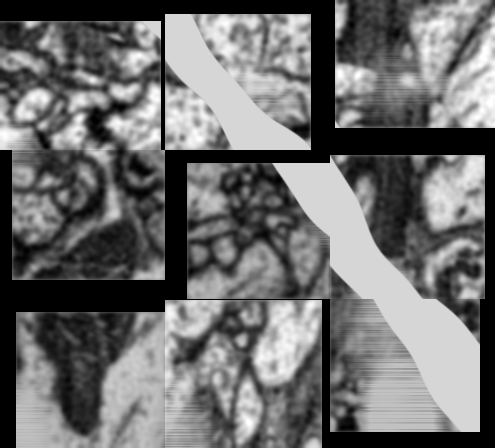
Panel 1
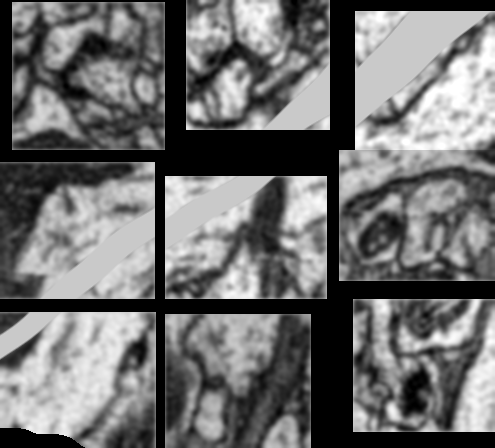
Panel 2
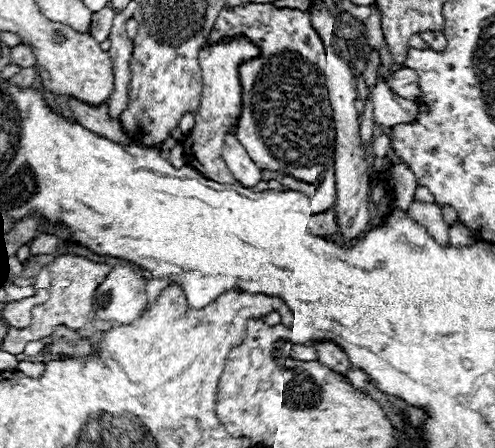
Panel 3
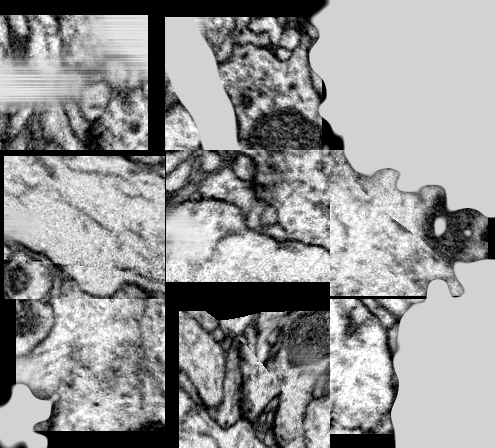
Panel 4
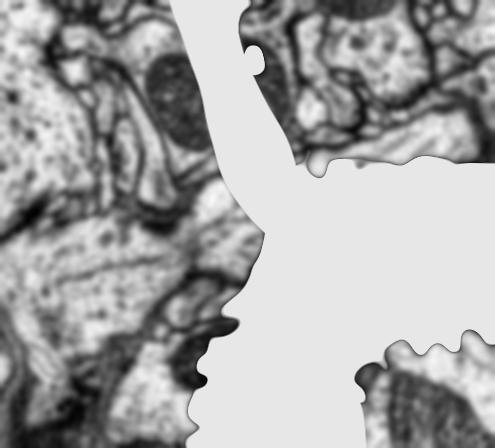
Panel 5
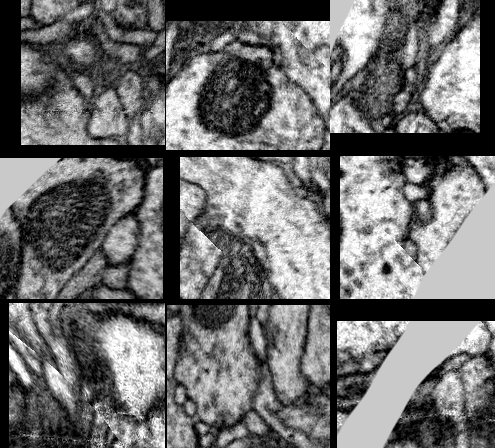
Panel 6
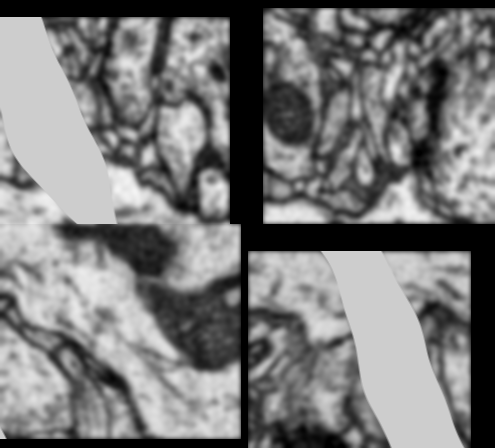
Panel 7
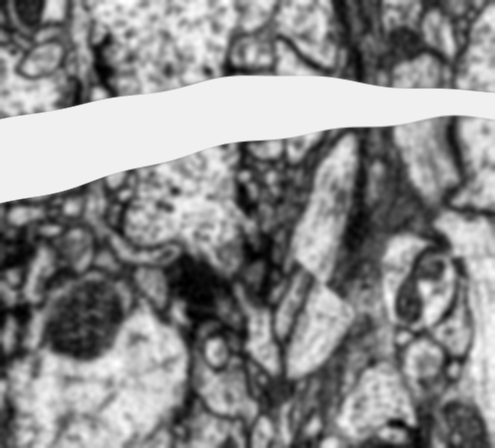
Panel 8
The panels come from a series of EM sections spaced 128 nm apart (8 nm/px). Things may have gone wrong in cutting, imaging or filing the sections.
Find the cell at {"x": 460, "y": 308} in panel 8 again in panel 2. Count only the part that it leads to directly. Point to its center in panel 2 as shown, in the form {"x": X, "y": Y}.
{"x": 423, "y": 207}

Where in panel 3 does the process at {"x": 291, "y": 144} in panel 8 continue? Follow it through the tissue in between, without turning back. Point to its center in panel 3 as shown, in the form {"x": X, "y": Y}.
{"x": 221, "y": 98}

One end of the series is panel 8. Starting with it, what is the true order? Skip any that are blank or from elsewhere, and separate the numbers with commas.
8, 1, 2, 7, 4, 3, 5, 6

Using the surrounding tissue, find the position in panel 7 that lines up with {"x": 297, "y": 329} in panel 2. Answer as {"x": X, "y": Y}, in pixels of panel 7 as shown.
{"x": 346, "y": 402}

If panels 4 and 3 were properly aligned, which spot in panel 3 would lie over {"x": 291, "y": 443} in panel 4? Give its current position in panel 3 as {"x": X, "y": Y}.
{"x": 210, "y": 170}

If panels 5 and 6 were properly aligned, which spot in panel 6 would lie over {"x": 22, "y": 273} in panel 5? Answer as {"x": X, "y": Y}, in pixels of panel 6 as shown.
{"x": 441, "y": 420}

